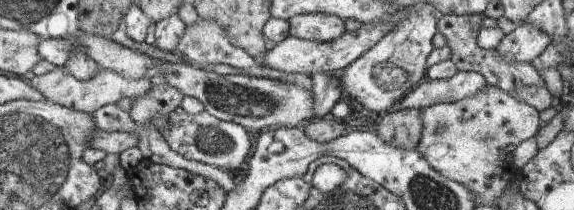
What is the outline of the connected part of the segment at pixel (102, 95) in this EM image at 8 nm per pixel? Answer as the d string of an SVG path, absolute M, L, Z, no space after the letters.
M100 68L99 73L93 76L90 80L81 81L71 75L63 75L61 81L57 81L55 85L47 85L43 79L39 81L39 85L31 84L31 87L39 90L49 101L64 105L68 108L73 108L85 113L94 113L100 107L117 104L121 98L135 99L136 97L144 96L150 91L152 83L148 79L133 80L125 78L113 70L104 70Z

